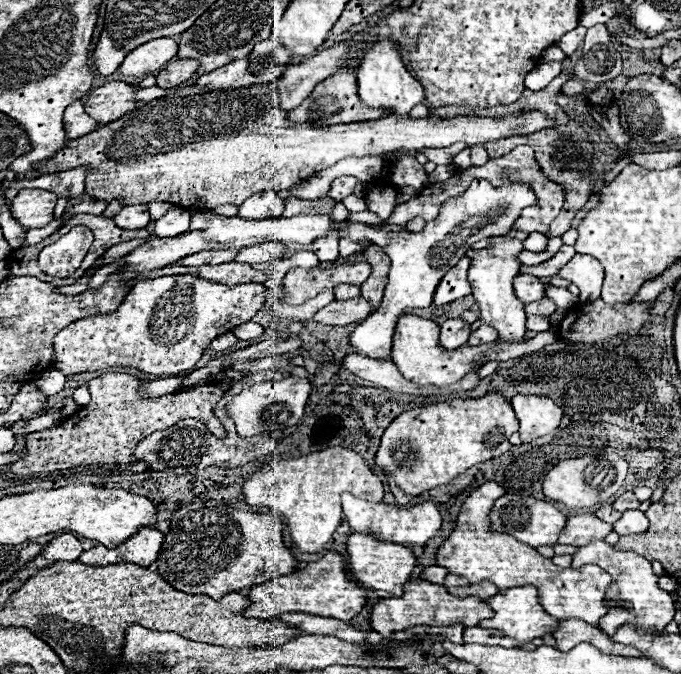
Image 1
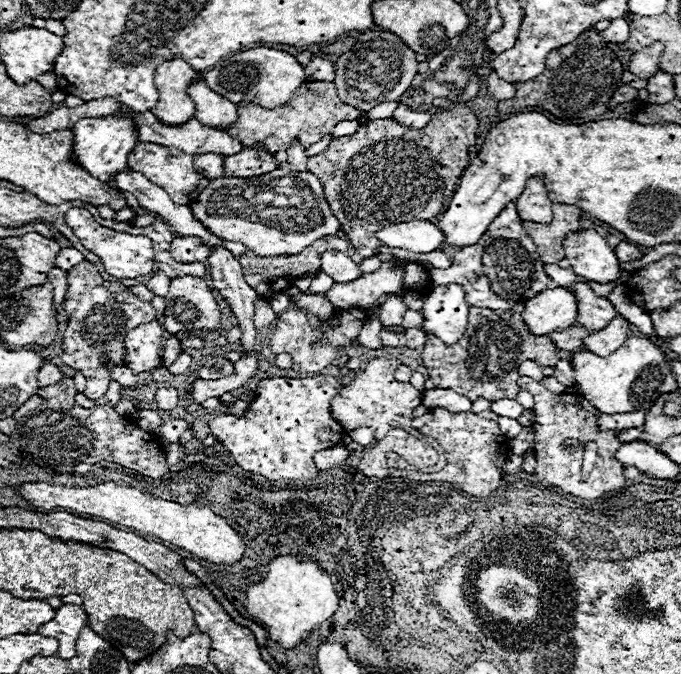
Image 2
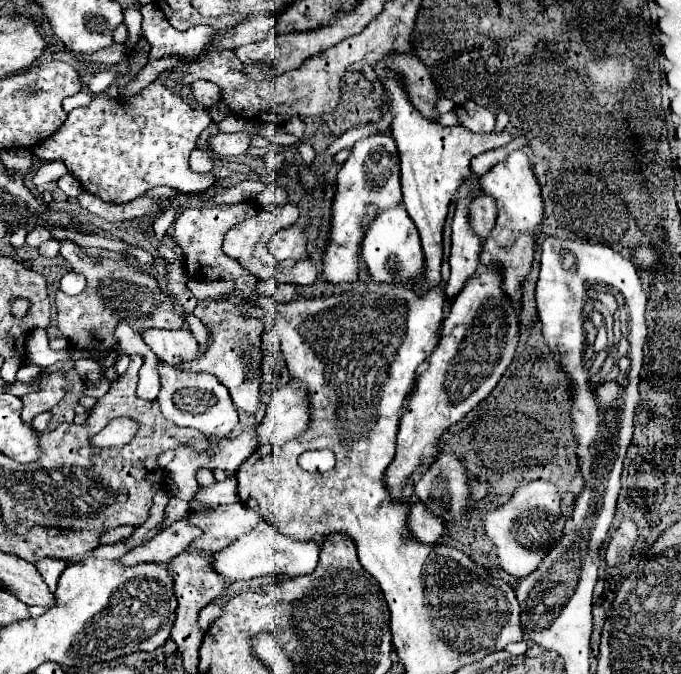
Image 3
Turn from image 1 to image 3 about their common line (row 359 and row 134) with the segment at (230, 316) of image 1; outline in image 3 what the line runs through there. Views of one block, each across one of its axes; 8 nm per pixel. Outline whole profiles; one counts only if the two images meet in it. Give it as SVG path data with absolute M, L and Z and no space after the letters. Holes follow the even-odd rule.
M174 70L160 74L144 92L130 98L98 94L90 106L72 110L62 128L34 148L34 156L44 162L62 158L86 192L110 204L132 202L156 186L170 186L180 194L208 190L214 176L194 172L188 156L200 132L210 124L210 114L194 110L188 100L166 86L174 74Z

